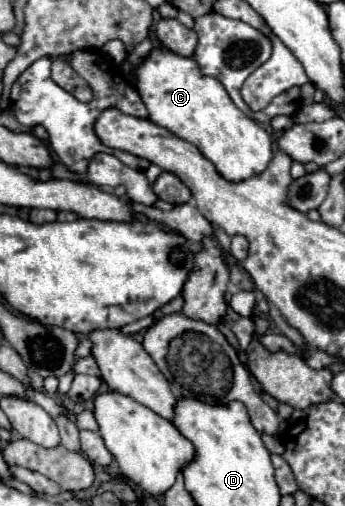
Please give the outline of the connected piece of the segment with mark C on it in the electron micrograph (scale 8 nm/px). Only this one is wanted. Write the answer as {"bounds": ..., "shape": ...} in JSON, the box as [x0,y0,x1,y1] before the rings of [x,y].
{"bounds":[120,46,272,182],"shape":[[[158,46],[138,66],[124,60],[120,68],[126,76],[132,74],[136,78],[136,90],[148,108],[150,120],[194,144],[226,180],[240,182],[252,178],[272,160],[272,136],[236,108],[216,78],[200,74],[200,66],[192,58]]]}

